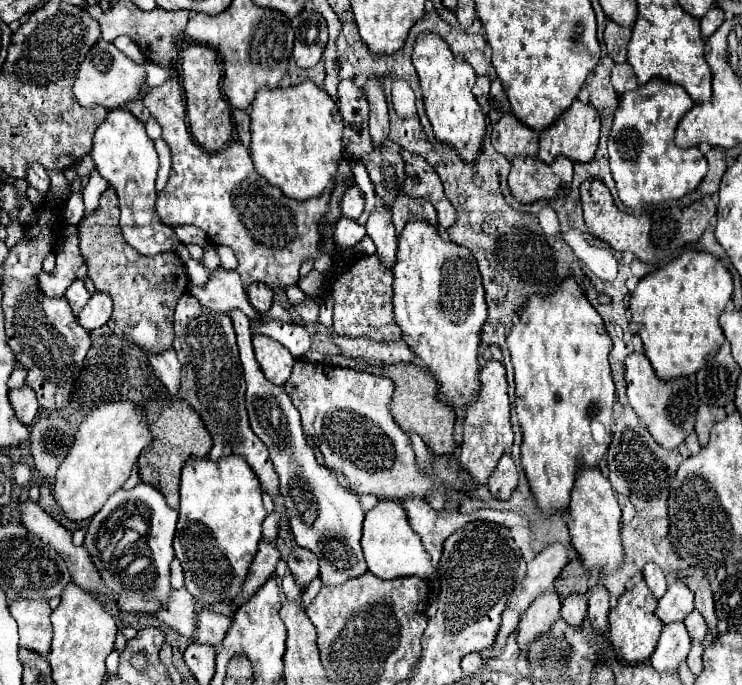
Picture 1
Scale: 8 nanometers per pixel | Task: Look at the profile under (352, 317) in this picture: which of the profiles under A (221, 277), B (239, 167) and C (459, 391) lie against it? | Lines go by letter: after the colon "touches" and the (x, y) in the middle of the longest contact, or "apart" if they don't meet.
A: apart
B: touches (331, 266)
C: touches (392, 306)

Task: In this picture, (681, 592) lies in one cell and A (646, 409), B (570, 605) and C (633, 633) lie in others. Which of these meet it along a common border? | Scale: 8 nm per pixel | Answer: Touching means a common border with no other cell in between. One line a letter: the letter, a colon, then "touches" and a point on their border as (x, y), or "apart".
A: apart
B: apart
C: touches (655, 612)

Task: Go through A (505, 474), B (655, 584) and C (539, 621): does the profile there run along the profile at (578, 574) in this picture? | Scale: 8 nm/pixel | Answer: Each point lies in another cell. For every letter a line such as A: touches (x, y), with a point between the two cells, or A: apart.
A: apart
B: apart
C: touches (557, 592)

